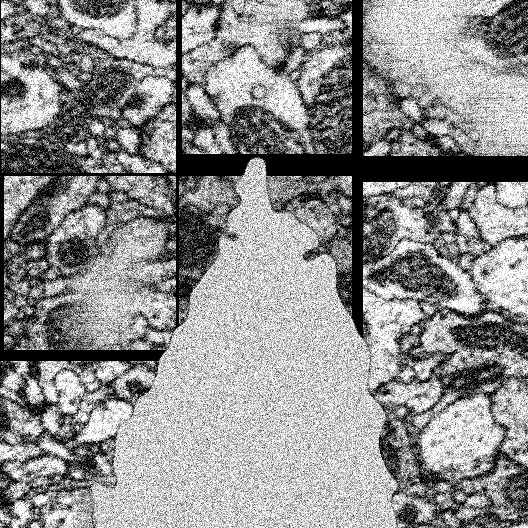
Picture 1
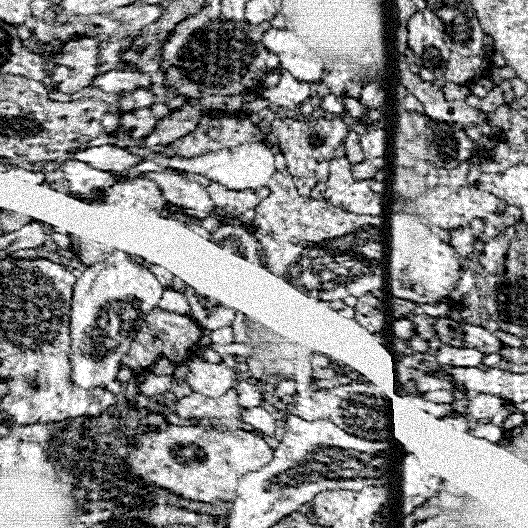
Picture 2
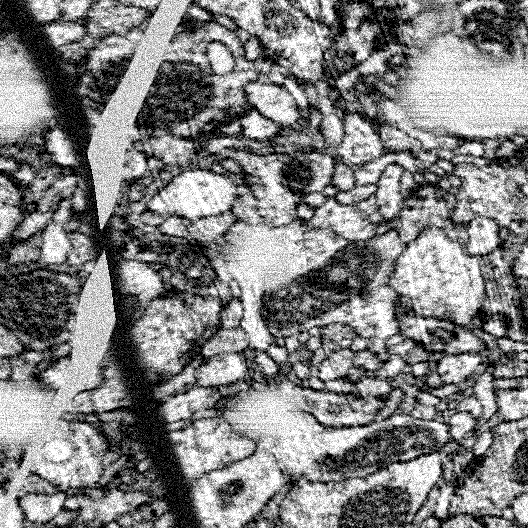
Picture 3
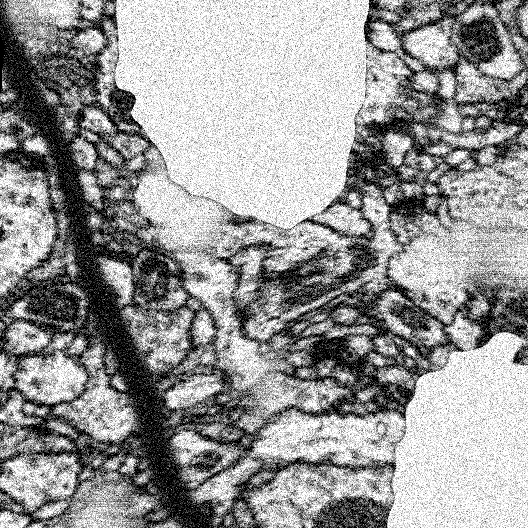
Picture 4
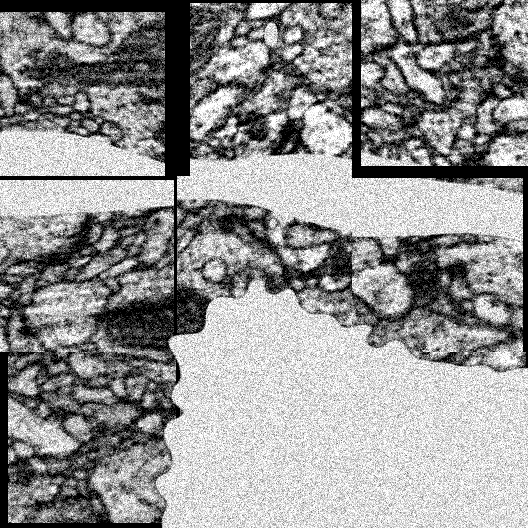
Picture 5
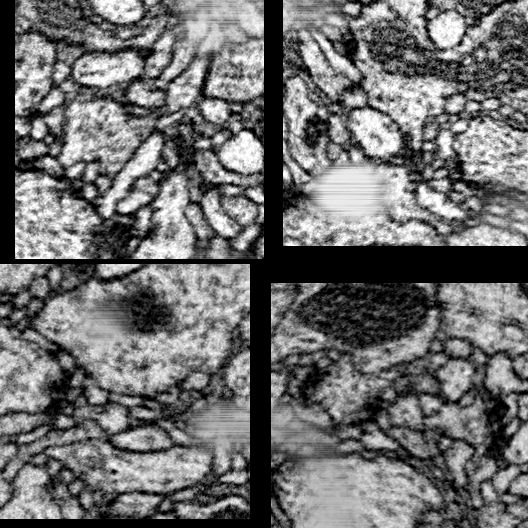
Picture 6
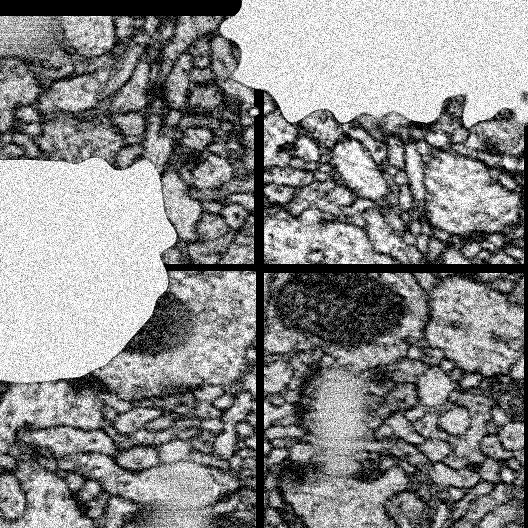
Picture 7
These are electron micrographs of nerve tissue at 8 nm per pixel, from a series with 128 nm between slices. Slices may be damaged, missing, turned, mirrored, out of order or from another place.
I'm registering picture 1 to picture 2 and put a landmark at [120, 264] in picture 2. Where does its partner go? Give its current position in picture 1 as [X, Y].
[244, 58]

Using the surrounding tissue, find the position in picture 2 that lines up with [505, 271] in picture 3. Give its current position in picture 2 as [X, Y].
[487, 269]

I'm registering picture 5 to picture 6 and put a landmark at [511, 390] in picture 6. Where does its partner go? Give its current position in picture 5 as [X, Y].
[38, 381]

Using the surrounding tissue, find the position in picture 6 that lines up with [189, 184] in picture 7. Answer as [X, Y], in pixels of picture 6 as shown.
[222, 162]

